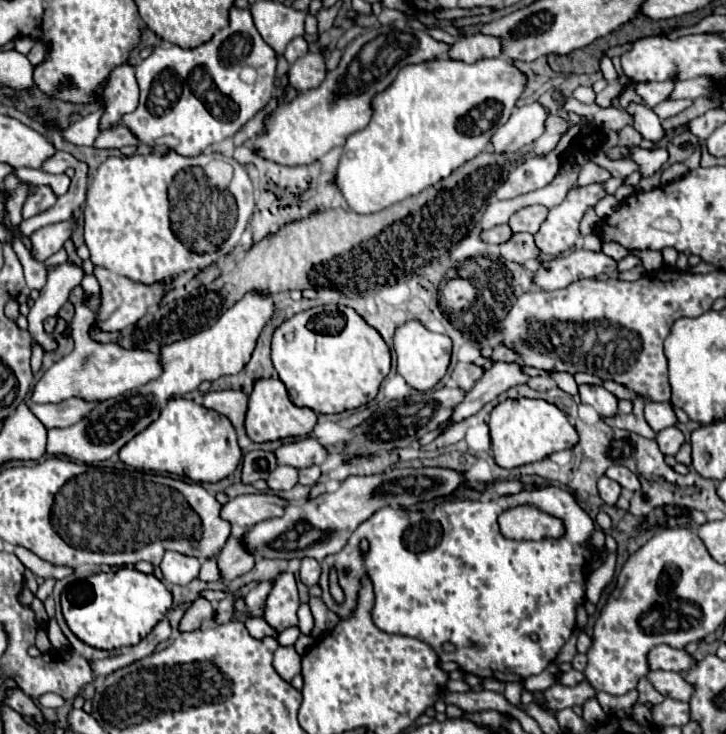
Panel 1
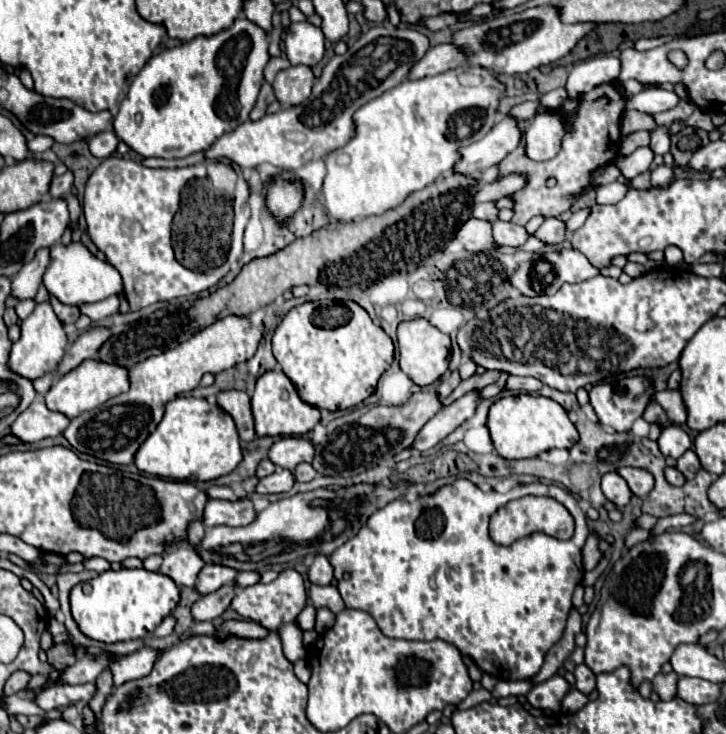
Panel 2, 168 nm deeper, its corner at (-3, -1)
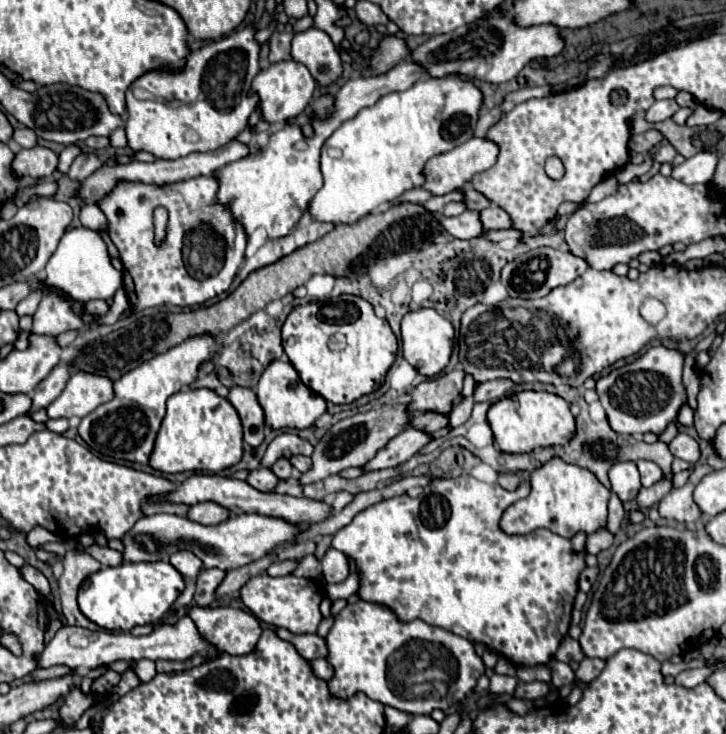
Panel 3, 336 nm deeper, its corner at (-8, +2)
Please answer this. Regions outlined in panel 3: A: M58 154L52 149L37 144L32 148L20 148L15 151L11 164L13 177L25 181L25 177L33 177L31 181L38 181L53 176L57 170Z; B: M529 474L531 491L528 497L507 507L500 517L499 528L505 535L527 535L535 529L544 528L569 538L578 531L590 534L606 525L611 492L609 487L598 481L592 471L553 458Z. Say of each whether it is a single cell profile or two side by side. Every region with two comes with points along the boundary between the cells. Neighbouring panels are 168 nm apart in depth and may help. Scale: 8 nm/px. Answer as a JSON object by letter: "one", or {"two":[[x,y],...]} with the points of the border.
{"A":"one","B":"one"}

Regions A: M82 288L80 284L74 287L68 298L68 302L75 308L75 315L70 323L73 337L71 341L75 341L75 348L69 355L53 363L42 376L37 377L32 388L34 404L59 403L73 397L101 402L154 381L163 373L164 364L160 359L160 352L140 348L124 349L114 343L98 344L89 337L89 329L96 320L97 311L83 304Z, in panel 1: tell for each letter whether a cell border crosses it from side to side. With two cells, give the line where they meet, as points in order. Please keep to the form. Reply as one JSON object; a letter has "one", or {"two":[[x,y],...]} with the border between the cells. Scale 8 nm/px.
{"A":"one"}

